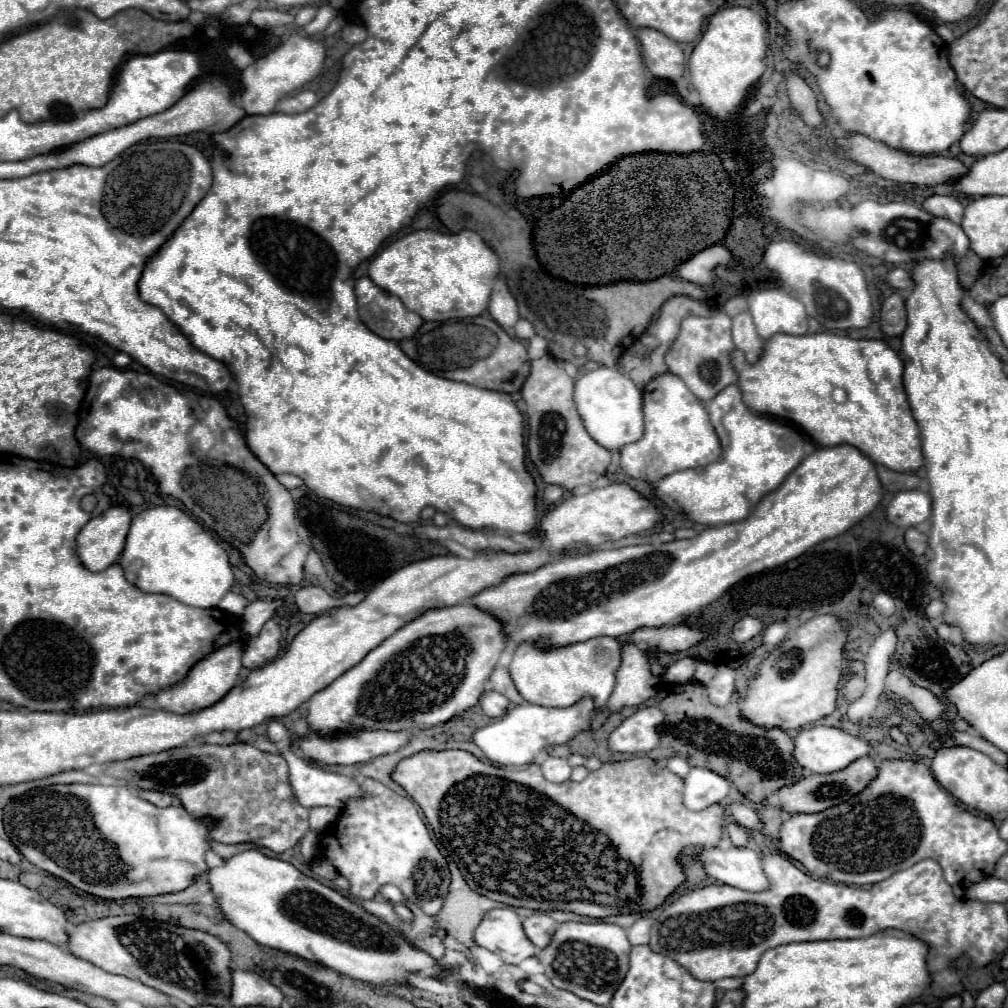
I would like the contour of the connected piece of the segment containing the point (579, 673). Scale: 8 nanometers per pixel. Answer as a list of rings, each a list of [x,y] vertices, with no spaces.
[[[600,636],[550,650],[542,650],[534,642],[522,642],[514,650],[510,662],[510,676],[520,696],[530,704],[566,708],[576,704],[584,694],[590,694],[594,698],[594,704],[600,708],[606,704],[608,696],[614,690],[614,670],[618,668],[618,664],[620,644],[616,638],[610,636]]]

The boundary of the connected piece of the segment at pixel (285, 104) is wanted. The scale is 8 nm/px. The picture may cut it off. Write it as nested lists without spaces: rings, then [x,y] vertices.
[[[292,96],[292,98],[280,100],[280,104],[276,106],[276,112],[284,112],[284,114],[306,112],[306,110],[312,108],[316,102],[318,102],[316,96]]]

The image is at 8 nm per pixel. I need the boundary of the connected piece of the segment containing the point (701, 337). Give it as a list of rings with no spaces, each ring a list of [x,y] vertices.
[[[718,310],[710,318],[688,316],[686,320],[682,320],[680,336],[666,354],[666,366],[672,374],[684,380],[684,384],[692,390],[692,394],[696,394],[696,398],[700,398],[702,402],[710,402],[720,390],[736,382],[736,372],[732,370],[728,358],[732,348],[732,318],[724,310]]]

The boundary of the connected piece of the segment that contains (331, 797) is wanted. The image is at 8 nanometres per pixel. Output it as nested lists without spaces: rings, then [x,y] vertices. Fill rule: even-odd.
[[[270,720],[268,722],[268,738],[278,746],[280,750],[280,756],[288,762],[288,768],[290,768],[290,786],[292,786],[292,794],[296,798],[296,802],[304,808],[314,808],[314,806],[332,806],[332,808],[342,808],[344,802],[352,796],[360,796],[360,786],[348,778],[348,776],[342,776],[342,774],[334,774],[334,772],[326,772],[318,766],[312,766],[310,762],[302,760],[300,756],[296,756],[292,750],[290,750],[290,734],[288,730],[278,722],[278,720]]]

